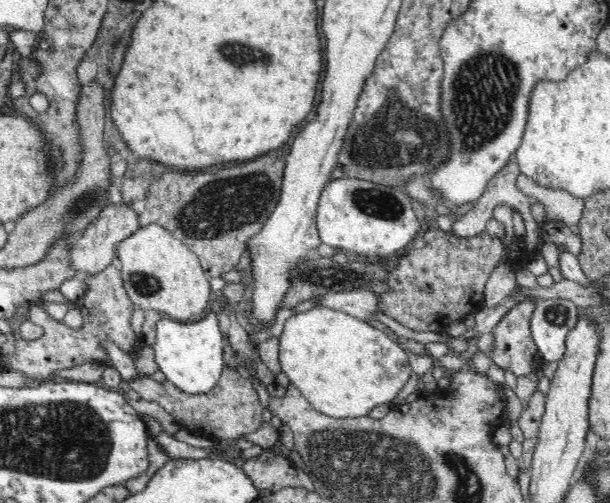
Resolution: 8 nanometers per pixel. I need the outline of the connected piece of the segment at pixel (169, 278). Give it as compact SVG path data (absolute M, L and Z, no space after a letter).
M158 224L138 228L132 238L118 246L118 266L130 300L144 312L156 312L182 324L198 322L212 312L210 296L214 290L200 258Z

